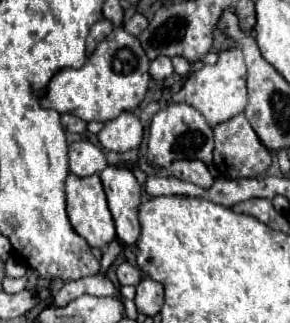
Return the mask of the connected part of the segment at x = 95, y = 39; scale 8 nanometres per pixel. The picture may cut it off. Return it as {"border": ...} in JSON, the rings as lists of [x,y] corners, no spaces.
{"border":[[[107,19],[97,21],[97,23],[91,27],[89,37],[87,37],[87,55],[91,55],[93,49],[95,49],[95,45],[99,45],[99,41],[103,41],[111,31],[113,31],[111,21],[107,21]]]}

